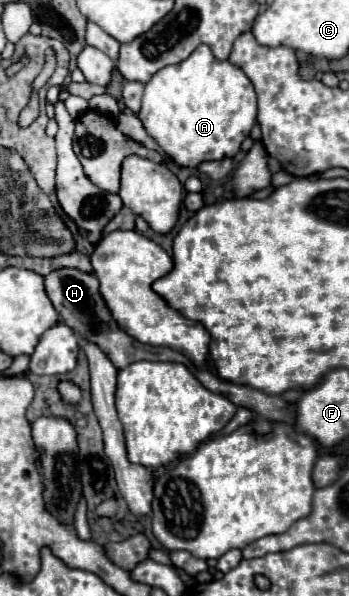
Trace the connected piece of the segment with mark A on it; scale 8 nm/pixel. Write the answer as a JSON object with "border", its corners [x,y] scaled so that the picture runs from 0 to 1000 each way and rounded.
{"border":[[[573,76],[539,99],[510,109],[470,112],[413,146],[407,180],[395,186],[418,223],[521,280],[567,280],[579,270],[625,270],[670,263],[693,237],[734,206],[734,156],[705,122],[659,102],[619,102],[596,76]]]}

